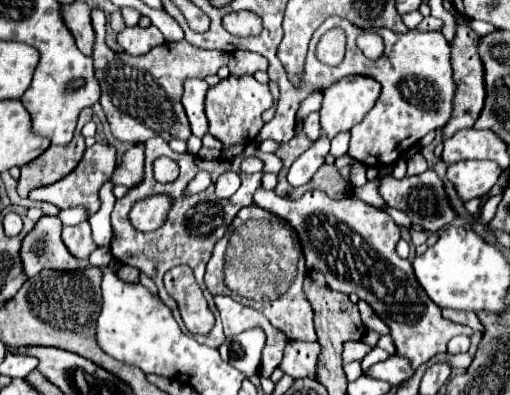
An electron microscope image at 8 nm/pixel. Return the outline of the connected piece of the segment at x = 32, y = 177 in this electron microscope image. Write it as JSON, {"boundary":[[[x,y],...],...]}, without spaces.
{"boundary":[[[92,108],[82,110],[74,138],[70,140],[70,144],[50,146],[36,160],[22,166],[22,174],[20,174],[20,180],[18,180],[18,194],[22,198],[26,198],[32,188],[54,184],[74,170],[74,166],[80,162],[80,158],[84,156],[84,150],[86,150],[84,136],[82,136],[80,130],[90,120],[92,120]]]}

